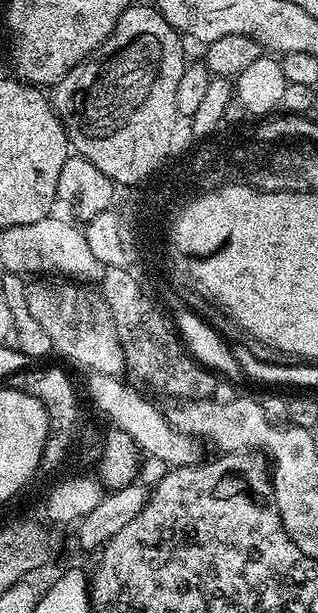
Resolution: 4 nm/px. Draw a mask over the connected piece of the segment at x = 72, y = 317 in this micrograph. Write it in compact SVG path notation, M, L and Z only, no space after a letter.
M38 278L26 285L26 297L28 298L28 311L36 322L40 322L50 339L50 347L55 353L59 352L62 356L67 356L70 360L75 360L78 364L83 364L91 373L102 372L105 375L117 377L118 371L124 368L124 353L119 346L116 326L112 318L106 301L102 299L101 291L92 289L90 286L83 286L78 282L54 282L58 284L49 284L49 279Z

